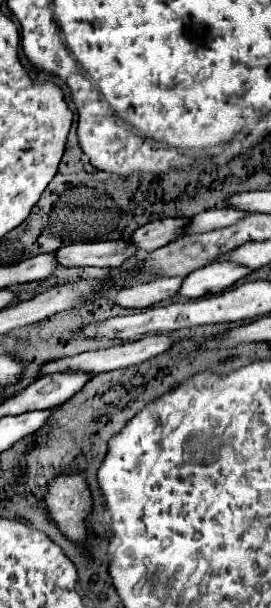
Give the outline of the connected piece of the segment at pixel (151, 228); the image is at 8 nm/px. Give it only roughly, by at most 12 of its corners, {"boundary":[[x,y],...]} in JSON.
{"boundary":[[190,219],[150,221],[130,241],[152,251],[184,235]]}

